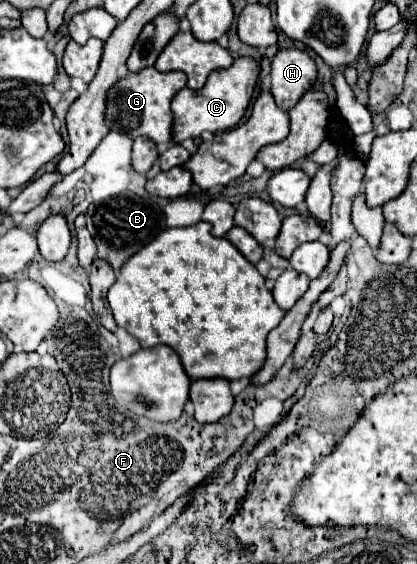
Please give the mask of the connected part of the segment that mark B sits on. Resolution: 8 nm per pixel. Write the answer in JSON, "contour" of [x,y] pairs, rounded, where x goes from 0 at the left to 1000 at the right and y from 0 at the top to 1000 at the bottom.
{"contour":[[[300,339],[295,346],[266,349],[237,363],[213,363],[204,385],[209,406],[233,434],[233,459],[252,459],[276,484],[285,484],[295,466],[319,456],[343,434],[362,431],[386,410],[396,410],[396,381],[376,367],[376,356],[319,339]]]}

